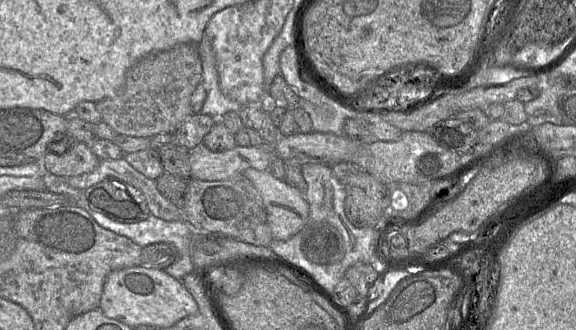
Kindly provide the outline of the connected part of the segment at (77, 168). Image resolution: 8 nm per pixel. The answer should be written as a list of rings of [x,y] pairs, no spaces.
[[[70,138],[65,142],[65,148],[67,151],[63,154],[47,153],[43,157],[43,169],[47,173],[63,178],[78,176],[93,171],[100,161],[85,143],[77,142]]]

